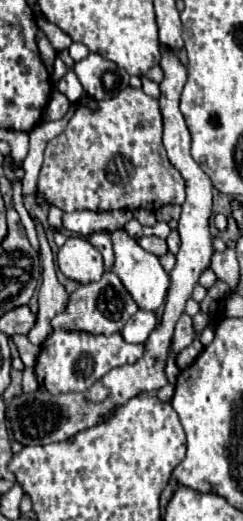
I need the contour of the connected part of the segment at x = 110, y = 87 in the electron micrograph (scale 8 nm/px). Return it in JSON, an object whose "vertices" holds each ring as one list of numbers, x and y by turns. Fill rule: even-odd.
{"vertices":[[90,53,86,59,74,65,74,73,78,75,84,91,92,97,108,99,116,97,124,87,128,87,130,75,120,69,116,63,104,59,98,53]]}

